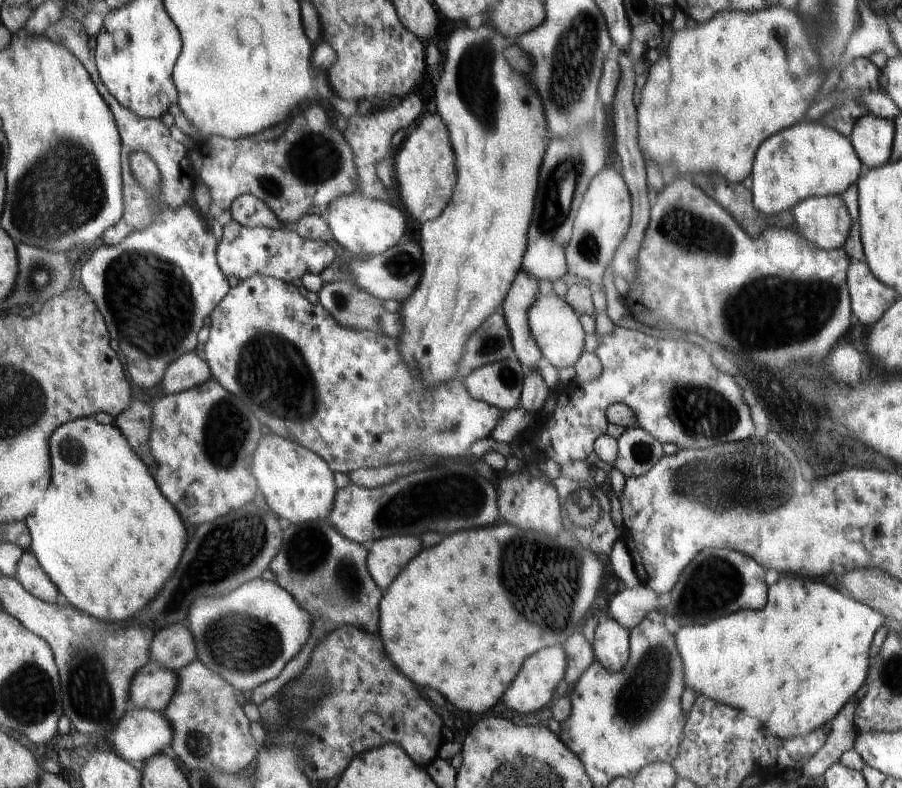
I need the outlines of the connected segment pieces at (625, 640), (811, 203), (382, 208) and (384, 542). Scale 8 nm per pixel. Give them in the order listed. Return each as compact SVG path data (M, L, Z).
M610 617L599 622L592 642L596 661L608 672L623 670L630 658L631 632Z
M834 195L812 197L796 204L793 213L798 233L806 240L812 241L817 250L829 251L842 247L847 242L853 226L850 210L844 206L844 201L843 195Z
M355 192L349 195L339 196L327 208L327 214L323 217L328 224L329 237L334 238L340 246L352 254L379 255L389 248L395 246L404 234L406 228L406 218L390 206L390 202L380 202L380 199L364 198Z
M412 535L391 536L367 545L367 569L381 589L390 587L400 571L420 554L420 539Z

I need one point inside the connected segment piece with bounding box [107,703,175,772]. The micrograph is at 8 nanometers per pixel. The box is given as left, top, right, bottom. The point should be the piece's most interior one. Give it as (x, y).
(142, 733)

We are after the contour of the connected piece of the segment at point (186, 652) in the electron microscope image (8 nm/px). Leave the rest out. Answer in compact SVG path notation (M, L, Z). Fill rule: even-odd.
M188 623L162 629L151 646L151 660L177 673L198 658L195 636Z

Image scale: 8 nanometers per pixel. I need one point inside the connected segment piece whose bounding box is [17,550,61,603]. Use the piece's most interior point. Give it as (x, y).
(31, 573)

